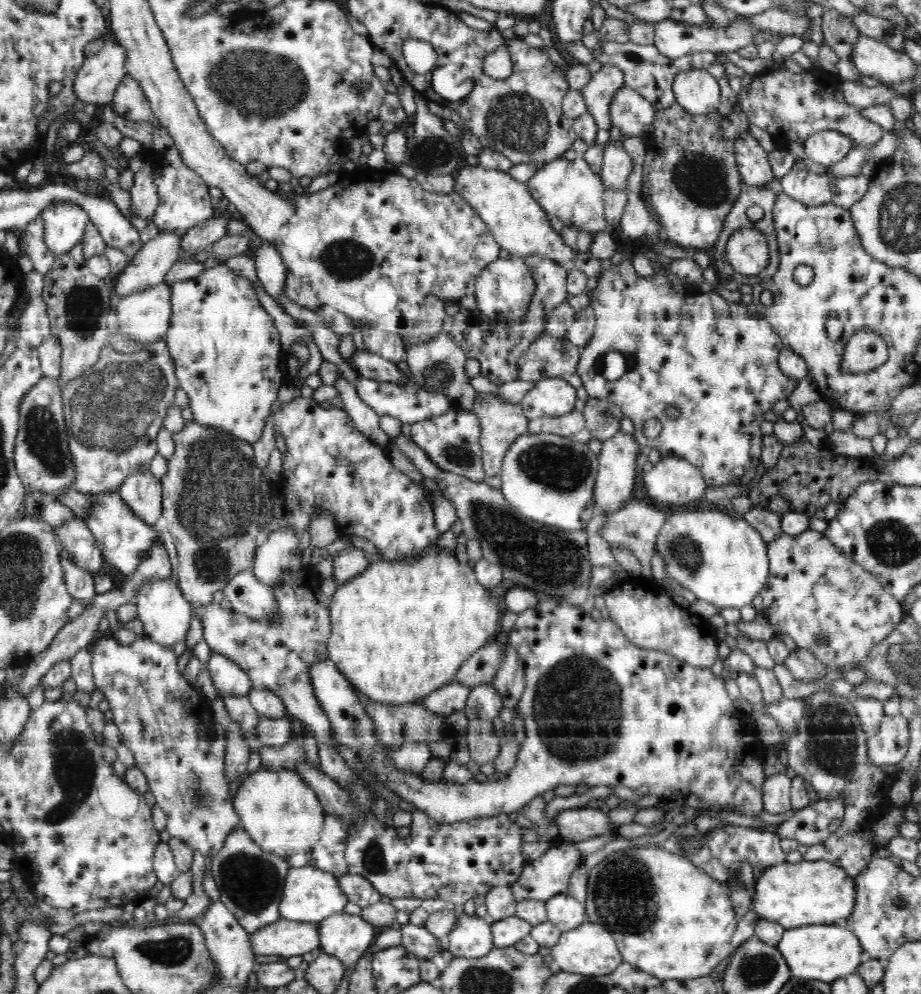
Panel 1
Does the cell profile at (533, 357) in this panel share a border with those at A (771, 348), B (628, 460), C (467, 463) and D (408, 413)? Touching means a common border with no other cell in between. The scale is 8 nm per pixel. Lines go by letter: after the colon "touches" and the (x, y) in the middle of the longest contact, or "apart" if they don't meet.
A: touches (577, 371)
B: apart
C: apart
D: apart

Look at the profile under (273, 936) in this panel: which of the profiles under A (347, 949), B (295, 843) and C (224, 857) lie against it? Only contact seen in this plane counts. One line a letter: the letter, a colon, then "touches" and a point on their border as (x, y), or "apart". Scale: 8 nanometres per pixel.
A: touches (318, 935)
B: apart
C: touches (265, 925)

